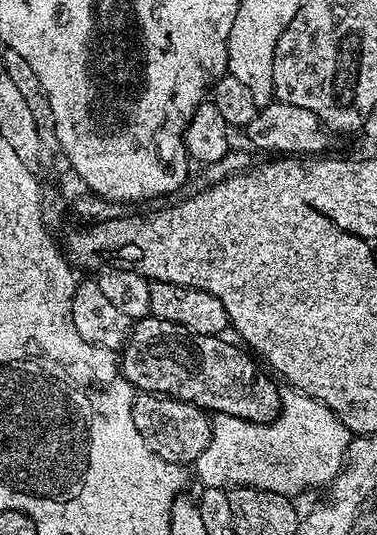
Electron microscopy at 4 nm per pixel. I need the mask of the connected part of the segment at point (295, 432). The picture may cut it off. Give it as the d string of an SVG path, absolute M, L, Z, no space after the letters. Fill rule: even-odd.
M291 387L280 394L280 416L275 421L263 425L218 413L211 418L211 423L210 443L206 443L206 451L194 463L194 477L201 481L201 486L209 489L251 487L293 499L299 498L303 489L327 486L335 481L346 464L354 440L354 434L330 407ZM276 429L280 429L280 473L264 473L264 433L276 433Z

